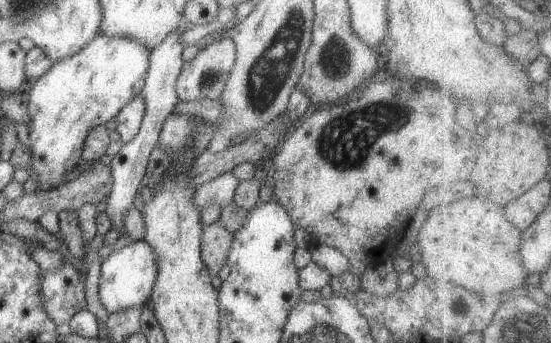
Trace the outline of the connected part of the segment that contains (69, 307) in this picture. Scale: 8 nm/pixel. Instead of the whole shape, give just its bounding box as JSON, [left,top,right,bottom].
[42,263,87,325]

